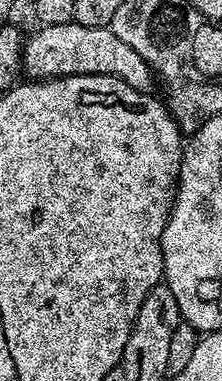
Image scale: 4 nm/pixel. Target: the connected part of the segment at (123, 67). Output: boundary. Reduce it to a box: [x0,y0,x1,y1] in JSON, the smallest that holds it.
[22,25,156,93]

